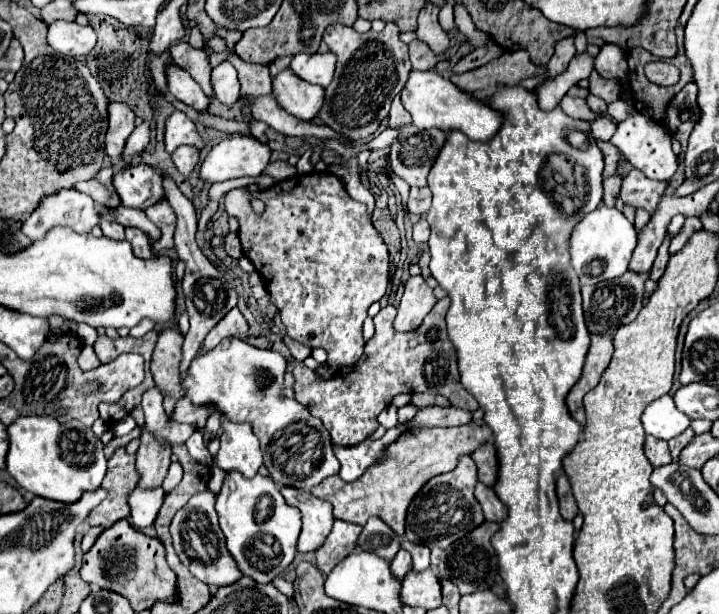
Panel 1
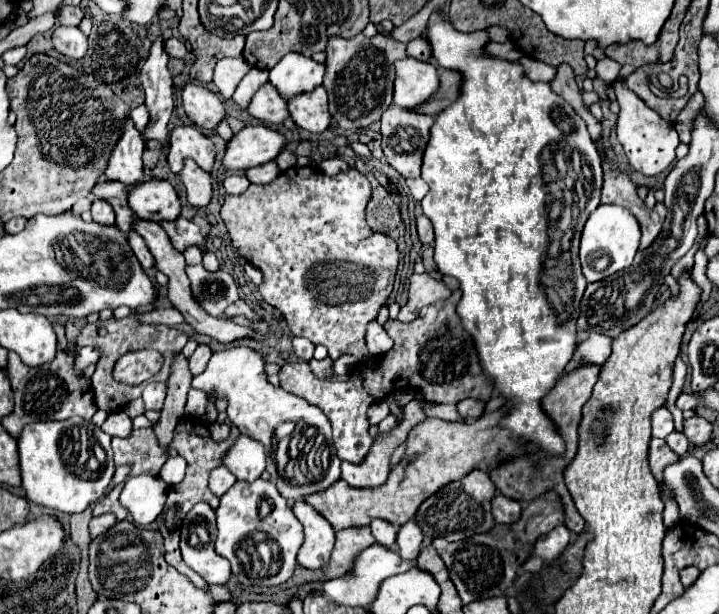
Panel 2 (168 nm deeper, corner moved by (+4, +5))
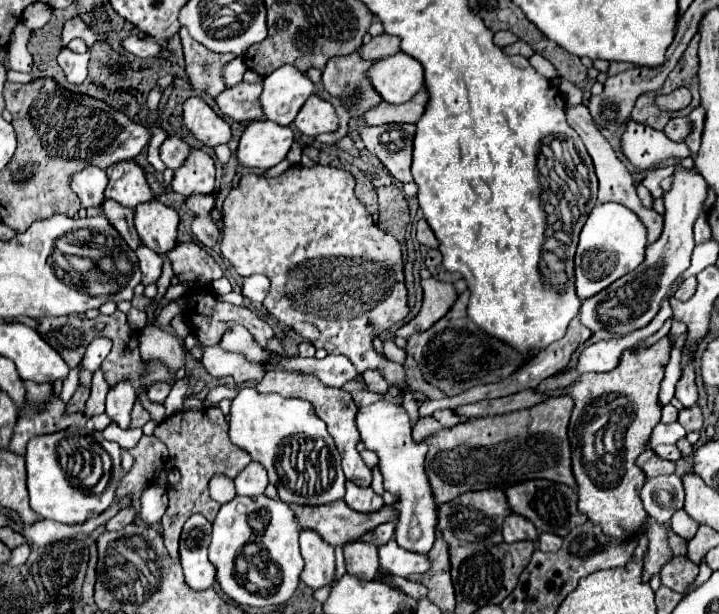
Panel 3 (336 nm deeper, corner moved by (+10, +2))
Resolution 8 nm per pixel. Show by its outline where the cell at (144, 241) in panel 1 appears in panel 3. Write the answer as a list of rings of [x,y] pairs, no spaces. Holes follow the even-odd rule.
[[[140,244],[140,248],[136,250],[136,256],[140,260],[140,270],[142,270],[142,284],[152,284],[158,280],[160,272],[162,272],[162,258],[158,254],[154,254],[148,246]]]

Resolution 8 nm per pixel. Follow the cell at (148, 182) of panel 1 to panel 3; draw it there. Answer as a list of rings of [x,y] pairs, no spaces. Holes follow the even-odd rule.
[[[156,198],[134,208],[136,230],[148,248],[158,254],[166,254],[176,244],[176,228],[178,228],[178,212]]]

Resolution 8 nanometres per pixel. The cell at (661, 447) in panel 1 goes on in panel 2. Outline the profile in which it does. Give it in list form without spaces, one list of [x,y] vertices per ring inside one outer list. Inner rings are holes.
[[[664,439],[650,441],[650,469],[652,469],[652,475],[656,477],[656,481],[662,481],[664,467],[676,463],[678,459],[680,457],[676,453],[672,453],[672,449],[668,449]]]

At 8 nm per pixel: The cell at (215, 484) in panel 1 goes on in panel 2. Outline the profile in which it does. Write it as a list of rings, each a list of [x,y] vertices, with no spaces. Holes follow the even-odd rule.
[[[220,465],[210,473],[210,491],[218,497],[222,497],[232,485],[236,483],[236,477],[230,473],[228,467]]]

